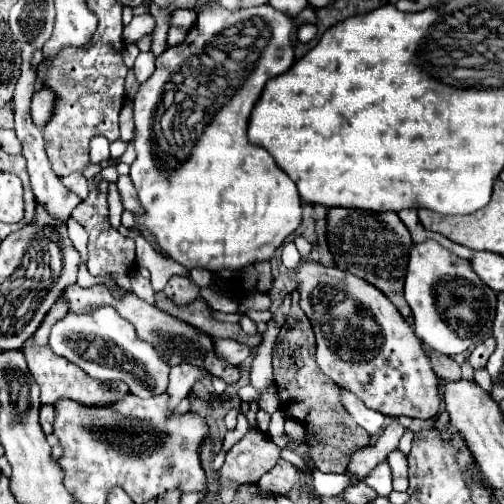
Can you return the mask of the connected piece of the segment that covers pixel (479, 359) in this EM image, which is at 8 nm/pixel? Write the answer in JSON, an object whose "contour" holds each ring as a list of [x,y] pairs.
{"contour":[[[488,337],[486,341],[482,341],[482,343],[470,353],[470,365],[472,365],[472,369],[474,369],[474,371],[476,371],[476,369],[484,369],[486,363],[488,363],[488,357],[494,353],[494,349],[496,349],[494,337]]]}

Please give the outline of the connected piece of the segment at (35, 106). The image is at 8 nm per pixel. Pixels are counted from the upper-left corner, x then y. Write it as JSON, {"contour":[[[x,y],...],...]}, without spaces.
{"contour":[[[42,89],[36,91],[32,95],[32,103],[30,103],[30,115],[36,127],[44,127],[46,121],[50,119],[50,113],[54,109],[54,93],[50,93],[50,89]]]}

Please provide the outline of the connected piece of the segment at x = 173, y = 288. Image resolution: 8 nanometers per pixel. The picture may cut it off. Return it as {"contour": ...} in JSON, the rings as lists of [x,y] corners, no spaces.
{"contour":[[[172,277],[164,289],[164,295],[176,303],[176,305],[188,305],[194,303],[200,297],[200,289],[186,277]]]}

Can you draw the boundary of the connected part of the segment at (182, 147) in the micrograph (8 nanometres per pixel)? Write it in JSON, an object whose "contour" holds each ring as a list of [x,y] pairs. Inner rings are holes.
{"contour":[[[216,1],[210,5],[208,11],[202,11],[198,15],[198,21],[196,25],[188,31],[186,39],[176,45],[176,47],[170,47],[166,49],[166,53],[162,53],[162,57],[156,59],[156,71],[152,73],[152,77],[138,89],[136,97],[134,97],[134,121],[136,121],[136,139],[134,139],[134,147],[136,147],[136,161],[132,163],[132,169],[130,169],[130,177],[134,181],[134,187],[138,191],[138,197],[140,197],[140,203],[144,205],[146,209],[146,215],[138,217],[138,223],[146,225],[158,239],[158,245],[166,251],[166,255],[178,263],[182,263],[184,267],[188,269],[194,269],[194,267],[200,267],[200,269],[208,269],[208,271],[218,271],[218,269],[242,269],[242,267],[248,267],[256,261],[268,261],[274,251],[284,243],[284,239],[288,239],[302,223],[302,201],[300,201],[300,195],[298,195],[298,189],[296,189],[296,183],[276,165],[274,157],[264,149],[264,147],[258,147],[258,145],[252,145],[248,141],[248,119],[250,119],[250,113],[256,105],[256,101],[260,99],[262,95],[262,89],[266,85],[268,79],[276,77],[276,75],[282,75],[286,73],[292,65],[294,65],[294,45],[298,41],[296,33],[298,33],[298,27],[304,25],[306,21],[308,23],[316,23],[316,13],[314,13],[314,7],[308,5],[304,11],[300,11],[300,15],[296,17],[300,19],[300,23],[292,23],[290,17],[284,17],[284,21],[274,21],[274,7],[266,7],[266,9],[260,9],[260,7],[252,7],[252,9],[238,9],[238,11],[228,11],[224,7],[220,7]],[[204,55],[210,57],[210,65],[204,65]],[[162,115],[172,115],[170,119],[170,129],[172,129],[172,137],[166,139],[164,135],[164,129],[162,129]]]}

